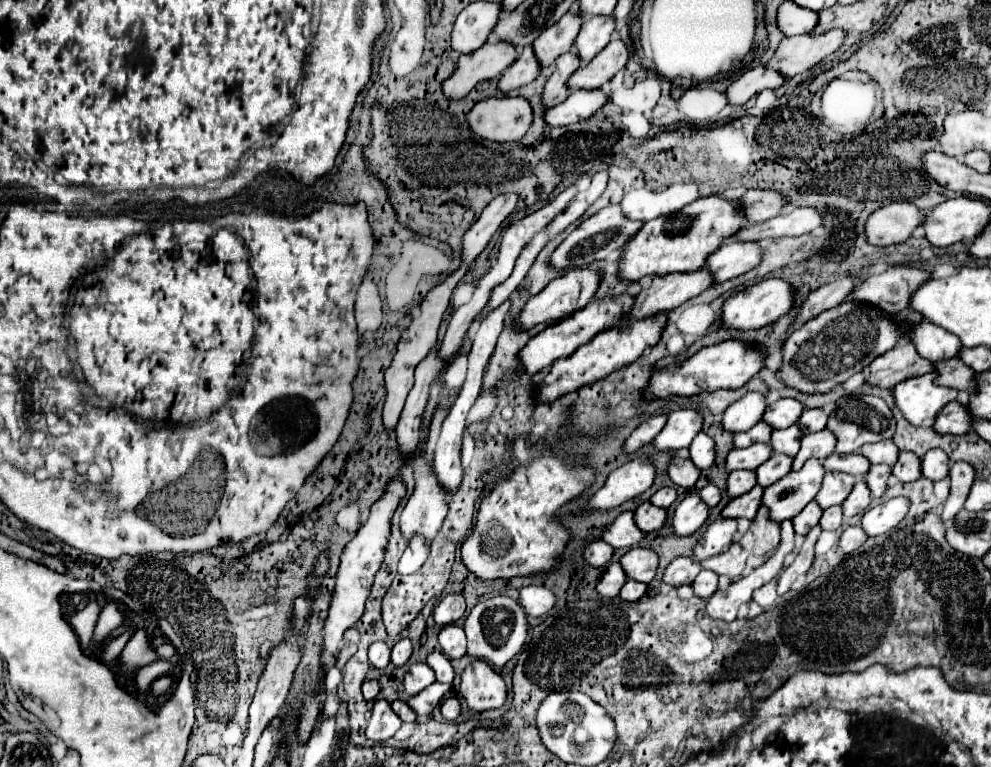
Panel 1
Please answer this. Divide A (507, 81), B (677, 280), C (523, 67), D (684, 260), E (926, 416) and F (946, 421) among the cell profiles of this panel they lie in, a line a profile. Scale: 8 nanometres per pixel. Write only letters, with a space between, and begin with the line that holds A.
A C
B
D
E
F

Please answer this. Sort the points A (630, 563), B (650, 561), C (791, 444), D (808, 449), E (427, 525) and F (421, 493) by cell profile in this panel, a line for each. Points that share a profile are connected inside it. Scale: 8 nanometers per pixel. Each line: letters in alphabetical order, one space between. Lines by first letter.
A B
C
D
E F

